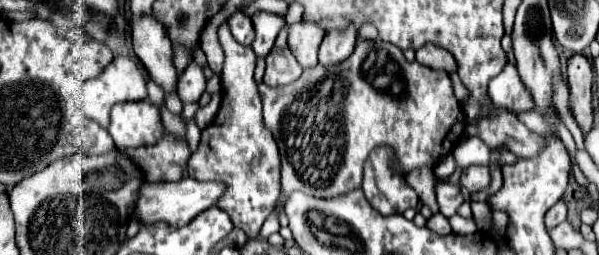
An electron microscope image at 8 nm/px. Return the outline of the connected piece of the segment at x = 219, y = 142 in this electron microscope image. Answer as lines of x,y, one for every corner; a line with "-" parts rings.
224,21
218,27
220,45
226,61
222,69
222,103
214,121
202,131
202,141
188,163
188,175
196,181
222,181
226,191
218,197
216,207
226,211
234,227
256,239
264,219
276,207
280,197
280,153
270,129
262,119
262,101
254,83
256,55
252,47
240,45

